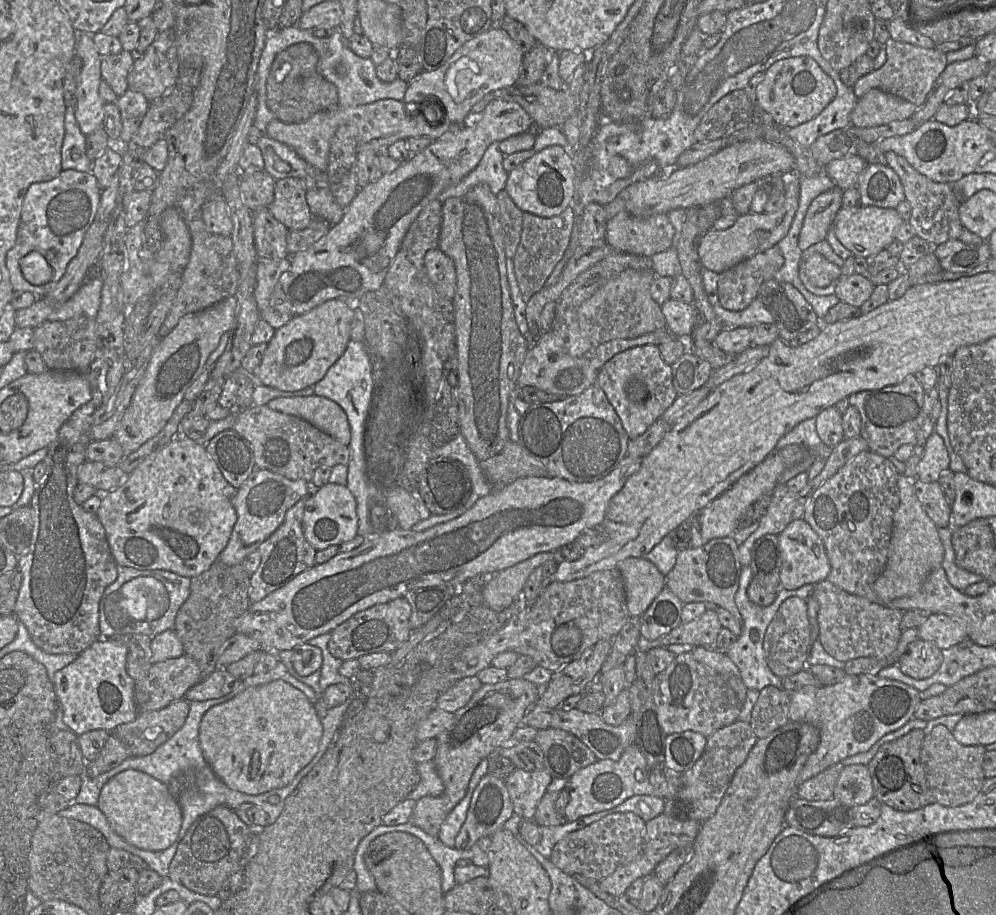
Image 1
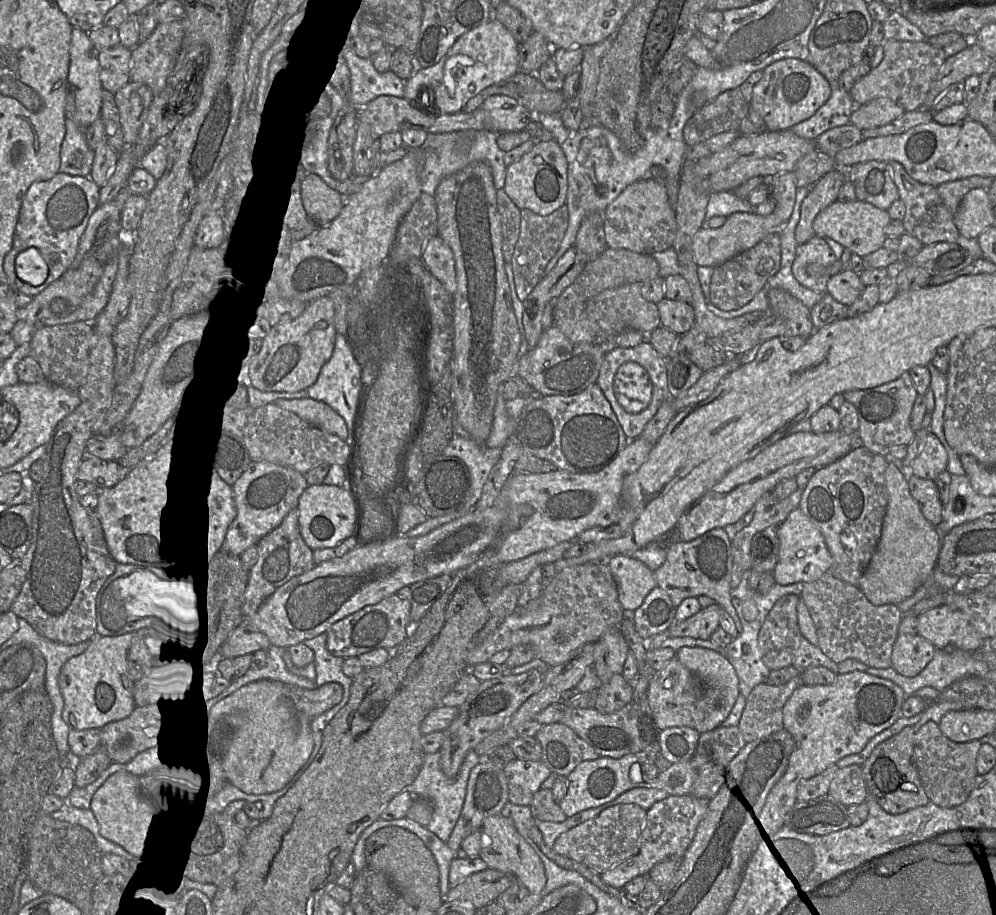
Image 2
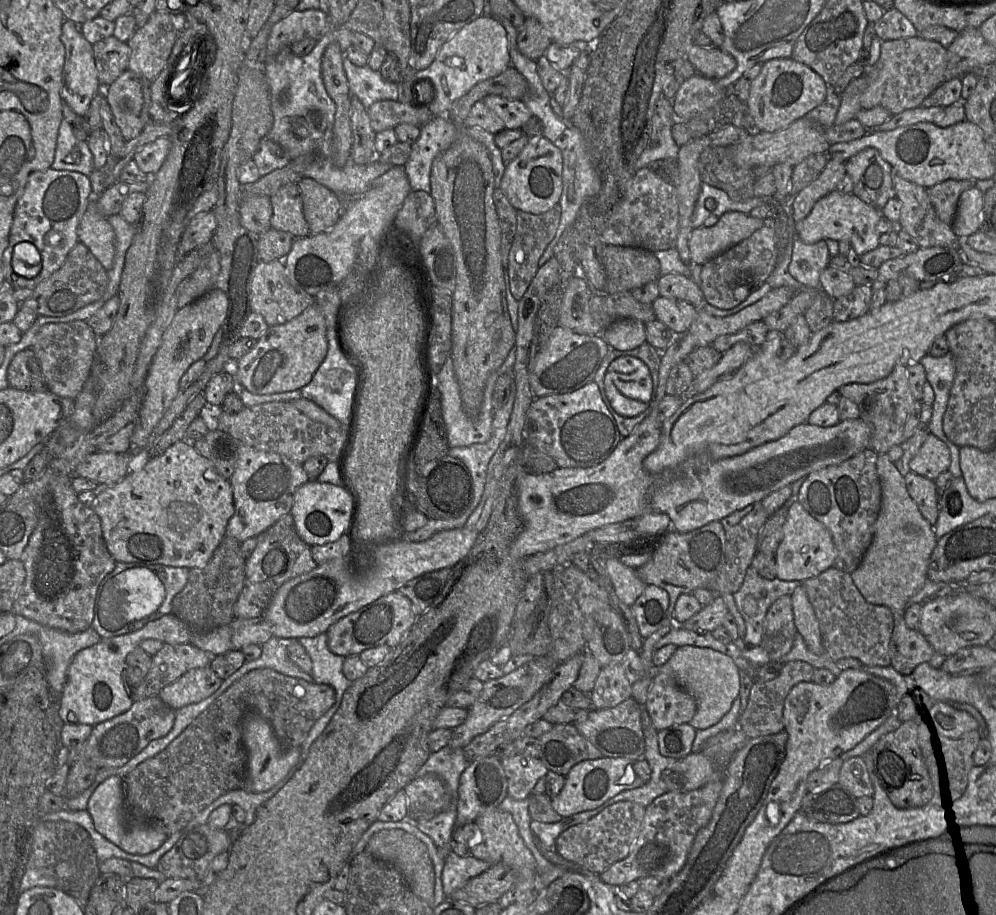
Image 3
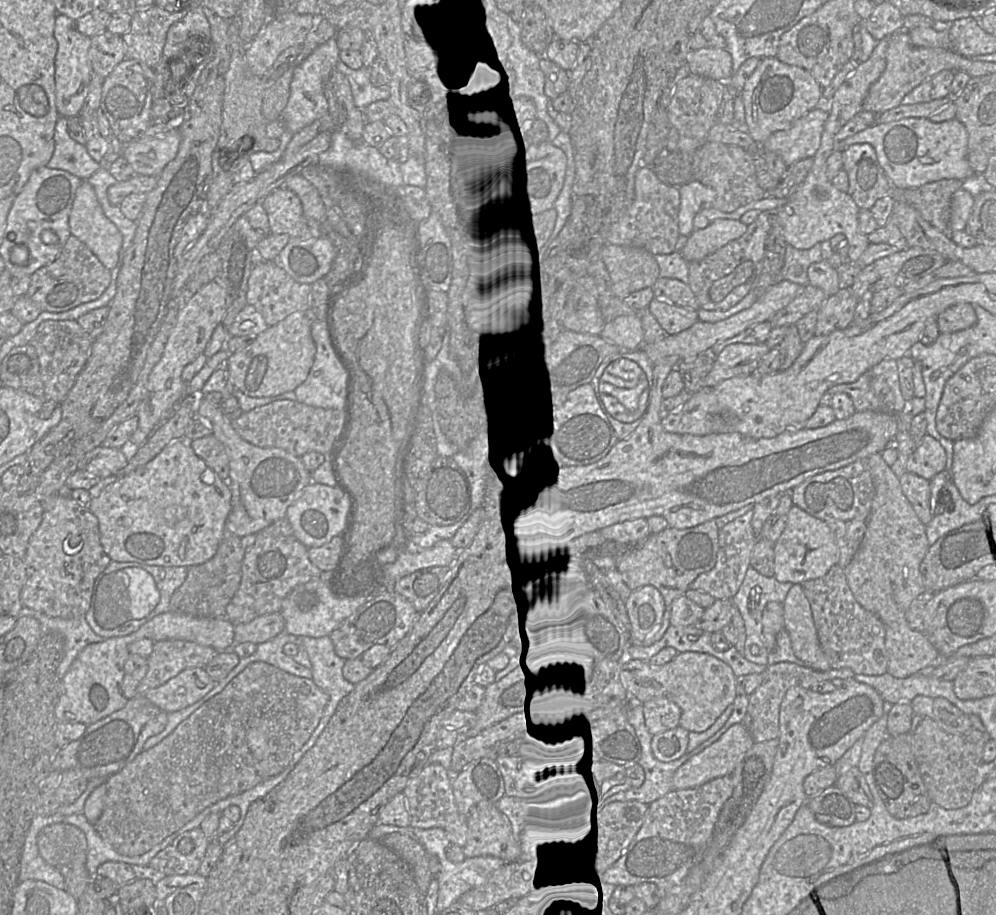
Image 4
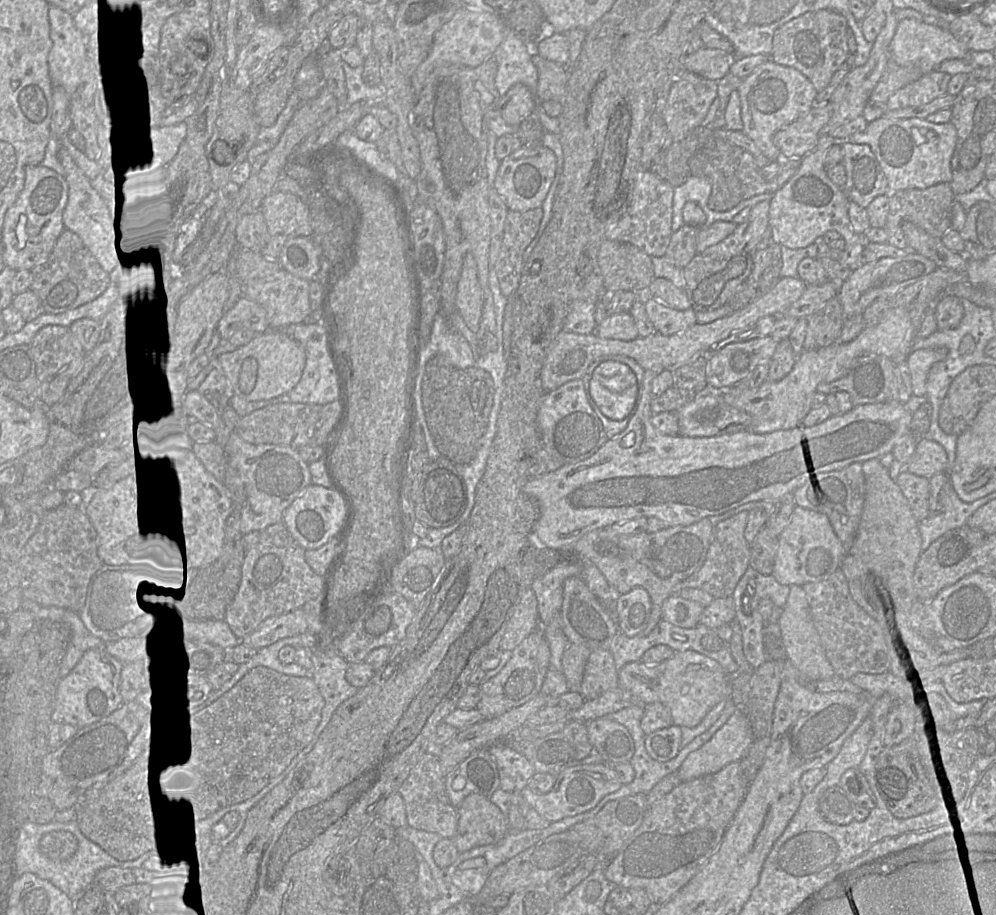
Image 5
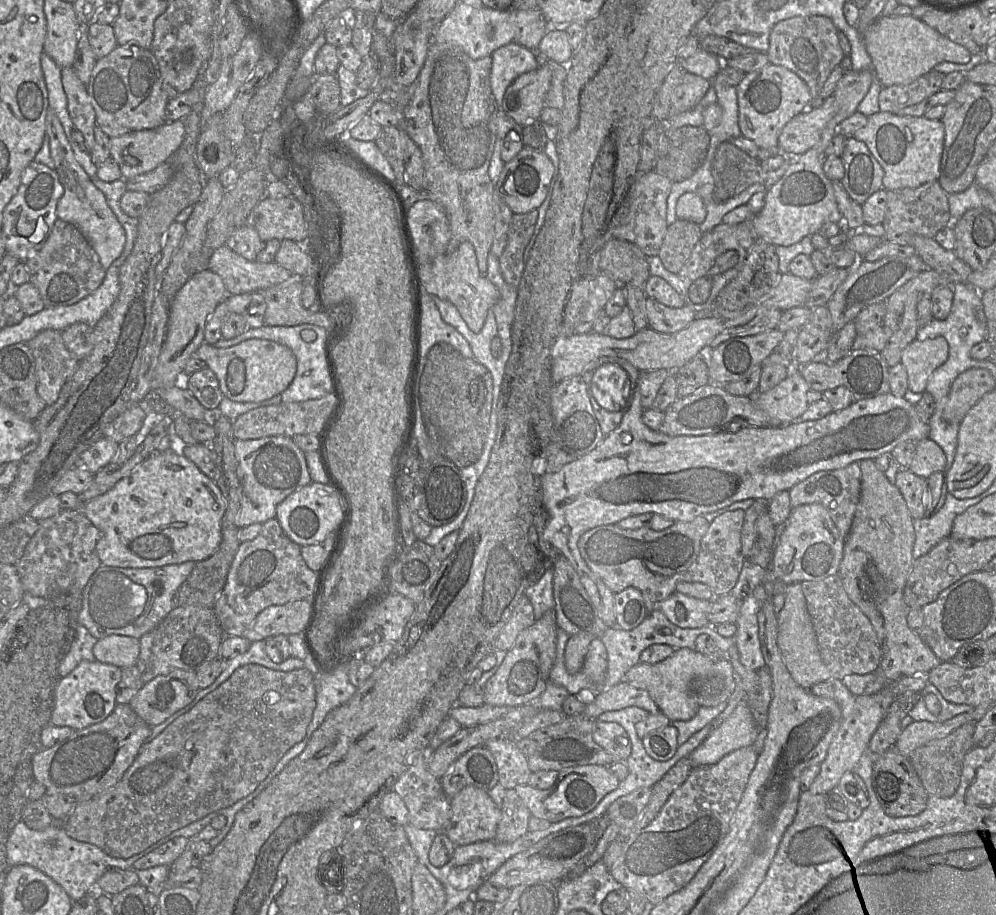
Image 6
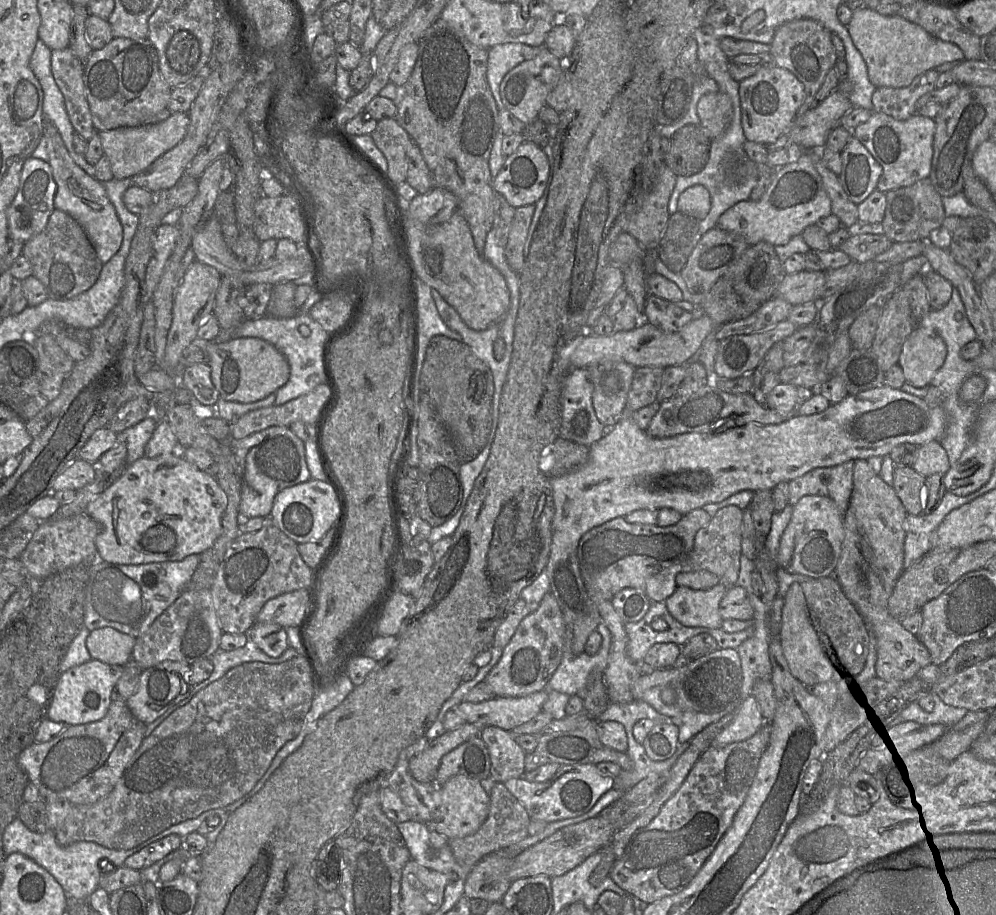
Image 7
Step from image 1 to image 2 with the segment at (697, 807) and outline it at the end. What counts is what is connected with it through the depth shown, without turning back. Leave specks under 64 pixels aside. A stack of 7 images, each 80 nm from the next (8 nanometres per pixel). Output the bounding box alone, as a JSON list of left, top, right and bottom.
[690,726,745,799]

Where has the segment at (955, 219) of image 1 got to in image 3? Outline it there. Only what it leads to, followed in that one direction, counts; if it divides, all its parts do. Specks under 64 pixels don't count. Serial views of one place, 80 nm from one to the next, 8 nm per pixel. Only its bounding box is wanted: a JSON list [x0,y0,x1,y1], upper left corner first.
[891,167,960,250]

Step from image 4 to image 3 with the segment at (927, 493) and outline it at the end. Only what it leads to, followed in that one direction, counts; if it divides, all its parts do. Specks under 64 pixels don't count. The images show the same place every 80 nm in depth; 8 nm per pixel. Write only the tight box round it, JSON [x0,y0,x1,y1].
[904,471,940,526]

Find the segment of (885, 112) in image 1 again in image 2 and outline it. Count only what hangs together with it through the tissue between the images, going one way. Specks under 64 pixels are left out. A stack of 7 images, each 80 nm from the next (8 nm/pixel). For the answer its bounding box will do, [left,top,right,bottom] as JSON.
[850,98,905,130]

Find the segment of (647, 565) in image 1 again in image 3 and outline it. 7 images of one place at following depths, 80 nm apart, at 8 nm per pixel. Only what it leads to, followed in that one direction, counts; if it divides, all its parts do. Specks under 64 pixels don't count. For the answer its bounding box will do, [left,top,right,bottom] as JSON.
[604,558,647,607]

